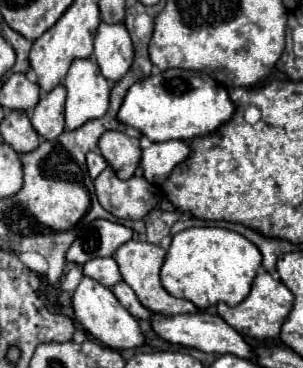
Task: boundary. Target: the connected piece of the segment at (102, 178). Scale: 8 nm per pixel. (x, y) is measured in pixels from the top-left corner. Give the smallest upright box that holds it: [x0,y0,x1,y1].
[94,168,160,220]

